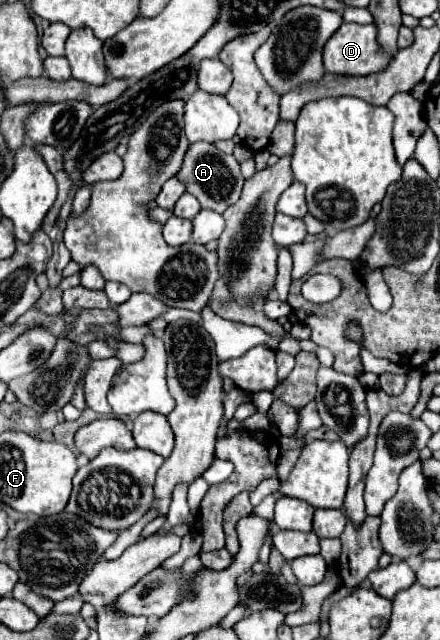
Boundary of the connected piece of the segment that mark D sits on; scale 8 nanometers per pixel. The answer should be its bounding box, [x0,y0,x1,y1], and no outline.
[323,22,391,76]

